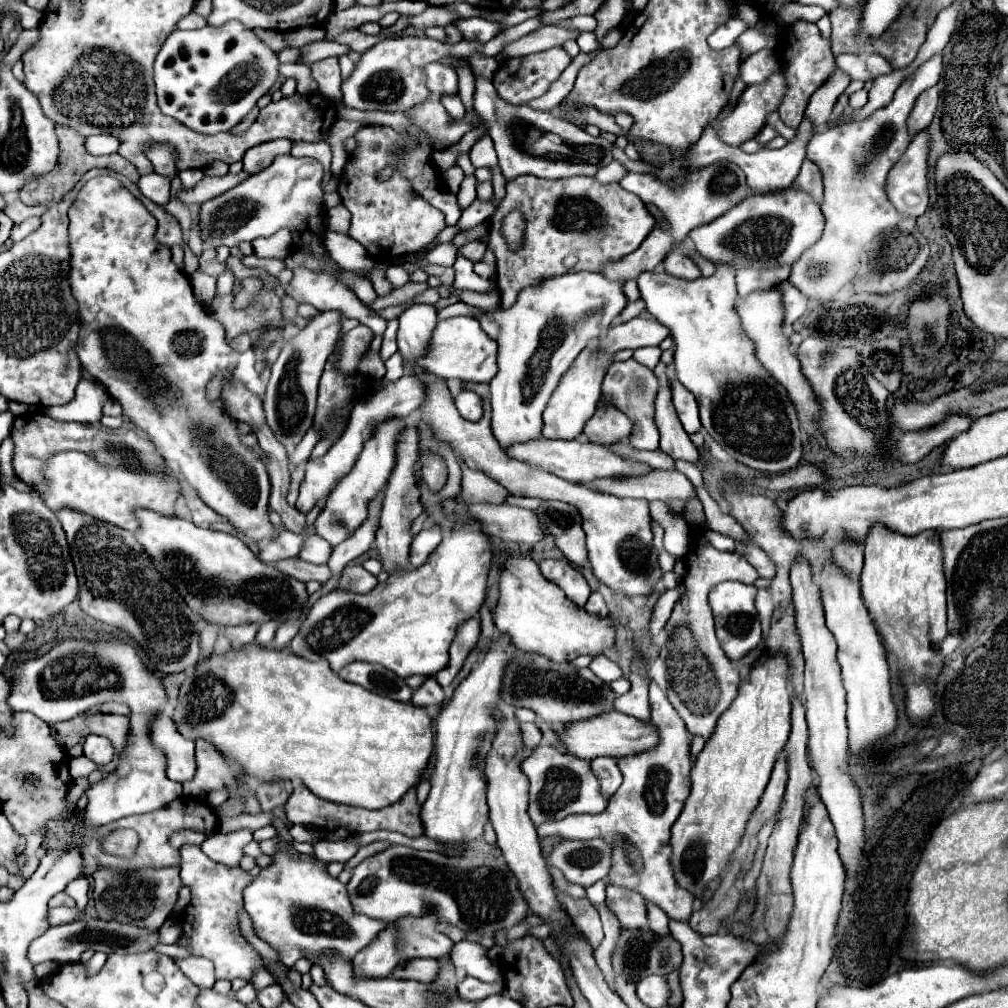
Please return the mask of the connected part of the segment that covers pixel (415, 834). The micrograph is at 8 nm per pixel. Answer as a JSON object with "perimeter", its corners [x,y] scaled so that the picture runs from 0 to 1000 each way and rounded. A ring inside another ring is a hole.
{"perimeter":[[[295,780],[291,788],[287,790],[283,798],[283,808],[289,817],[299,817],[307,819],[318,827],[328,827],[336,821],[342,821],[346,827],[360,827],[360,825],[372,825],[372,823],[388,823],[388,825],[398,825],[406,831],[416,831],[420,829],[420,815],[418,815],[418,800],[414,798],[412,782],[408,782],[396,796],[378,802],[378,804],[362,804],[354,800],[344,800],[344,798],[330,798],[326,794],[320,794],[313,790],[305,780]]]}

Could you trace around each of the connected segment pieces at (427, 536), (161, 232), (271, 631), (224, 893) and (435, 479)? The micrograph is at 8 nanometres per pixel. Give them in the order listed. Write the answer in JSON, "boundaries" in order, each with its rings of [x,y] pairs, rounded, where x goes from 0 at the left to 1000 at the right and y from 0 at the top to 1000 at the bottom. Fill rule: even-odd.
{"boundaries":[[[[420,524],[408,538],[408,548],[406,548],[406,556],[410,563],[416,563],[426,550],[436,542],[438,538],[438,526],[432,524]]],[[[138,192],[136,194],[142,202],[144,202],[144,206],[156,216],[156,232],[154,232],[154,236],[156,236],[156,240],[160,240],[162,244],[182,244],[182,234],[180,234],[180,224],[178,224],[178,220],[168,212],[168,210],[164,210],[160,204],[156,204],[154,200],[150,200],[148,196],[144,196],[142,192]]],[[[267,615],[267,617],[259,619],[259,623],[257,623],[257,627],[255,627],[255,639],[263,639],[263,641],[267,641],[269,635],[271,635],[271,631],[273,631],[275,621],[277,621],[277,619],[275,619],[273,615]]],[[[180,839],[178,847],[180,847],[180,873],[184,879],[189,881],[191,887],[189,897],[184,901],[180,909],[182,929],[178,931],[178,937],[188,938],[191,948],[184,952],[174,952],[176,958],[182,962],[182,966],[188,968],[189,974],[195,976],[197,980],[209,980],[215,970],[249,972],[257,962],[261,960],[267,962],[261,948],[245,935],[245,931],[237,921],[237,903],[241,903],[241,883],[253,871],[239,861],[225,861],[207,853],[201,847],[199,839]]],[[[422,447],[417,451],[416,458],[418,458],[419,474],[424,478],[424,482],[428,486],[439,484],[439,480],[443,476],[443,464],[441,464],[439,456],[431,449]]]]}

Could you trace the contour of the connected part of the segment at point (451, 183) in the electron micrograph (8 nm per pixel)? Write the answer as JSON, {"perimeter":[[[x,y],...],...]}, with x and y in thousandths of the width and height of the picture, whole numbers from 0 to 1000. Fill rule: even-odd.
{"perimeter":[[[447,165],[439,171],[439,181],[441,181],[443,188],[449,190],[449,192],[453,192],[457,179],[459,179],[459,169],[455,165]]]}

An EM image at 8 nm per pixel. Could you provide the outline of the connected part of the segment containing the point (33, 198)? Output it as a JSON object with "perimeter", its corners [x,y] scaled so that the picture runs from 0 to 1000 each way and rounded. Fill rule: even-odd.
{"perimeter":[[[57,125],[57,135],[59,135],[59,161],[57,165],[51,169],[51,173],[47,173],[45,177],[39,177],[37,185],[35,181],[31,181],[29,185],[25,185],[25,188],[21,188],[21,196],[25,202],[49,202],[49,200],[57,200],[61,198],[78,179],[80,175],[90,169],[90,167],[108,167],[112,171],[118,171],[122,175],[126,175],[130,181],[136,181],[138,179],[138,173],[136,173],[136,167],[126,161],[124,157],[120,157],[118,153],[108,153],[108,155],[90,155],[84,151],[82,147],[82,137],[78,133],[72,133],[72,129],[64,127],[64,125]]]}

